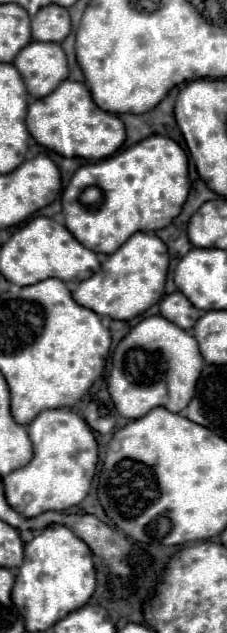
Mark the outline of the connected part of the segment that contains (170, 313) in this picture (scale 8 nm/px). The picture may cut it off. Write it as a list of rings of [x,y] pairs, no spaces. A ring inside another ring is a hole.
[[[182,292],[166,294],[160,300],[160,314],[182,330],[192,330],[202,312],[190,304],[190,300]]]

